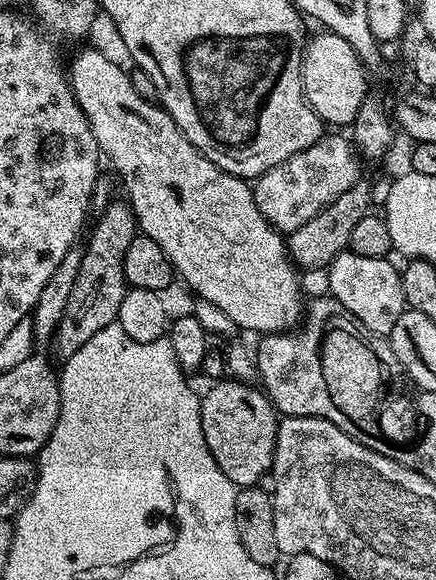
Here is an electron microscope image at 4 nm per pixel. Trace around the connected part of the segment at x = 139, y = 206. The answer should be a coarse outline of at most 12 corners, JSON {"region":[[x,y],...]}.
{"region":[[87,46],[92,137],[197,298],[243,331],[304,315],[253,186]]}

